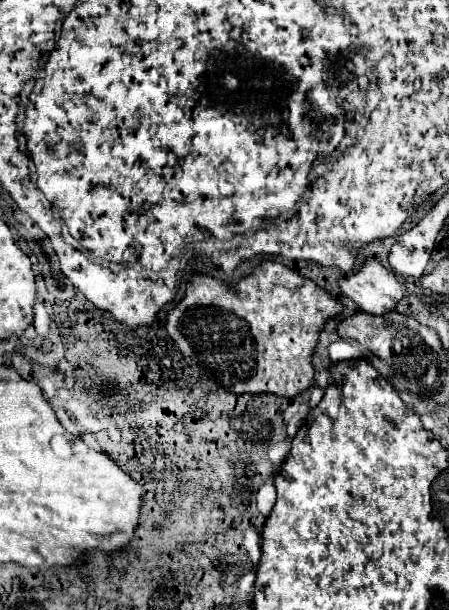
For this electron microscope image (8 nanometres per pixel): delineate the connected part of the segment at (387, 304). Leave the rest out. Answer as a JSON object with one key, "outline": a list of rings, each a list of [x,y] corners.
{"outline":[[[366,259],[354,275],[342,275],[338,283],[344,297],[372,315],[394,309],[396,301],[406,295],[406,287],[398,283],[396,275],[376,259]]]}

